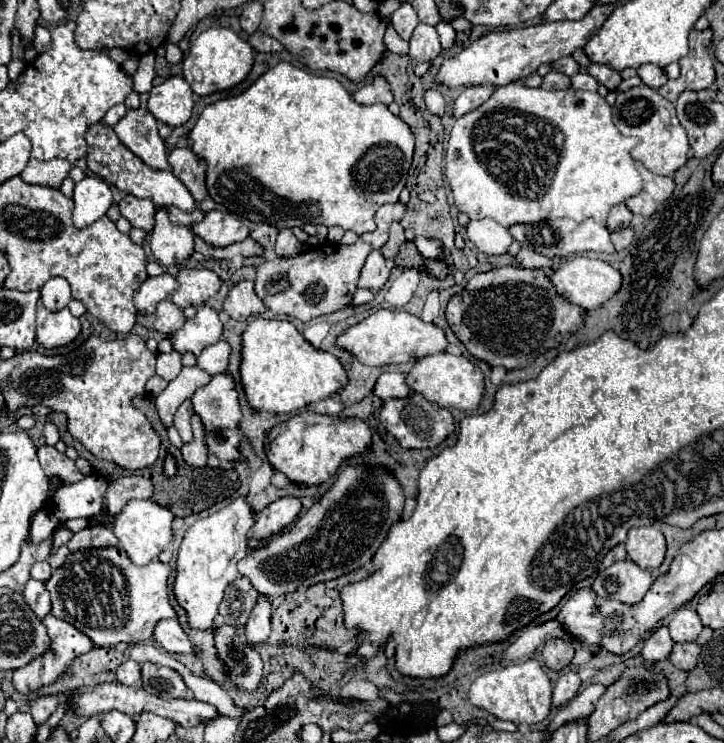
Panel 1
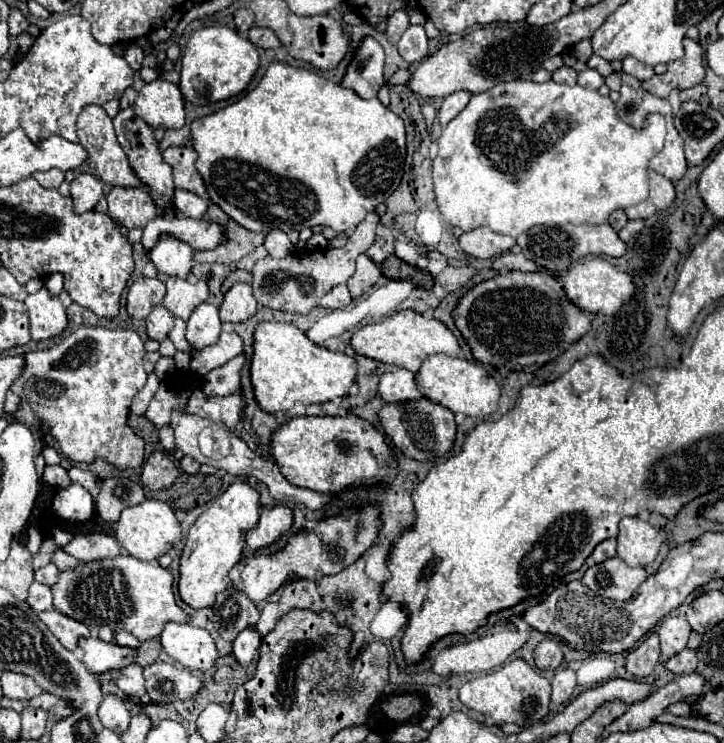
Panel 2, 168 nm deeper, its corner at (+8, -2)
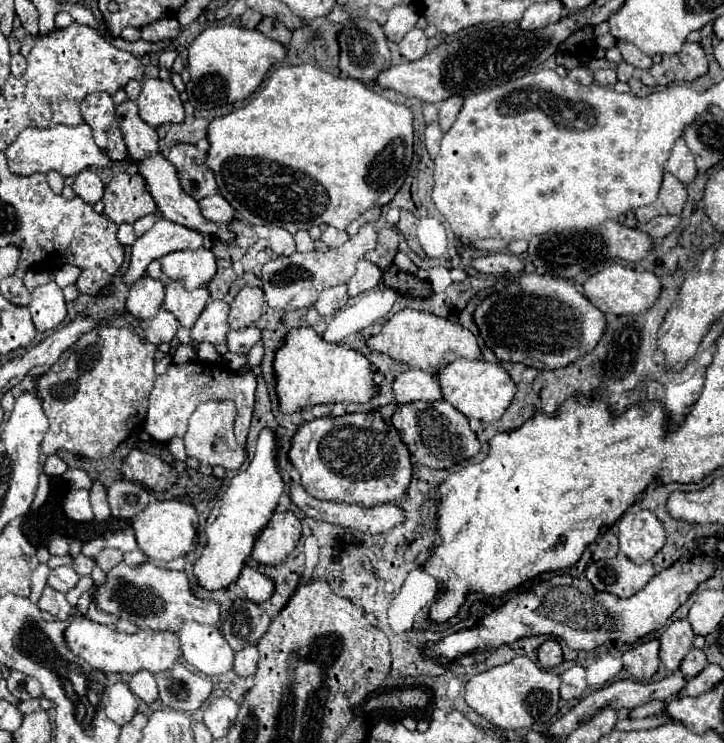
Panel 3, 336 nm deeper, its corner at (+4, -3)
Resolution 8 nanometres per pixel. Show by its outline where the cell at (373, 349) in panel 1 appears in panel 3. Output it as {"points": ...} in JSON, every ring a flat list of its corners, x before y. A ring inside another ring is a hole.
{"points":[[402,309,398,311,388,325,380,329,374,337,370,337,368,347,378,353,386,353,398,361,404,361,410,367,428,371,428,373,438,373,442,371,448,363,454,359,466,357,466,359,480,359,482,351,478,347,476,337,464,329,460,323,452,323,450,319,436,317,426,311,416,311,416,309]]}

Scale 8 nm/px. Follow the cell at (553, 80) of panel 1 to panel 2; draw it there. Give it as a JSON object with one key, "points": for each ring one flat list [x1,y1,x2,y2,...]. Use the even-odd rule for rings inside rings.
{"points":[[558,68,556,72,552,72,552,80,554,82,564,82,564,84,576,84,576,72,572,68]]}

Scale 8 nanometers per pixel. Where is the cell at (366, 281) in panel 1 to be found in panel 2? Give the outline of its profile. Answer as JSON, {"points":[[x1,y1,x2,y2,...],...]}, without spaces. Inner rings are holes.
{"points":[[360,254,360,258,356,260,356,274,348,280,348,290,352,298,360,298,362,294,366,294,380,278,382,278,380,266,372,262,368,254]]}

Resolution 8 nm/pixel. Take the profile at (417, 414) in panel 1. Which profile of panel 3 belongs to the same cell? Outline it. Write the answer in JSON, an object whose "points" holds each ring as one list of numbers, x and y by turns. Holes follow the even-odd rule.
{"points":[[416,401,400,405,392,417,392,423,398,429,402,441,408,445,414,461,430,469,450,469,452,465,474,457,482,447,476,433,468,425,468,419,448,401]]}

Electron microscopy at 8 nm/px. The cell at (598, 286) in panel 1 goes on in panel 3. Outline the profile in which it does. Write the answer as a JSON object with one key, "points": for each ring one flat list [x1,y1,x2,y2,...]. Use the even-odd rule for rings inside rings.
{"points":[[612,263,606,269,602,269,600,273,592,275,582,285,582,289,584,289,584,295,590,299,590,303,594,307,598,307,602,313,640,315,656,303,656,299,660,297,662,285,660,285,660,279,650,271,636,271,636,269,622,267,620,263]]}

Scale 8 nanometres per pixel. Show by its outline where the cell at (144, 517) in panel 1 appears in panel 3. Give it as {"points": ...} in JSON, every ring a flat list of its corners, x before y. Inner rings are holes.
{"points":[[152,501,144,511,140,511,134,517,132,527,136,533,136,541,140,549,146,553,146,557,158,563,166,563,176,557,184,557,188,551,192,551,198,531,198,513,194,505,186,501]]}

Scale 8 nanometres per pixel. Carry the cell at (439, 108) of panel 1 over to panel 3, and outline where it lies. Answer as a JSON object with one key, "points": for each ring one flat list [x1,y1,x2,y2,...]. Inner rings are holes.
{"points":[[434,121,426,127,426,149,428,149,428,155,434,159,438,155,438,149,440,149,440,139,442,139,442,129,440,125]]}

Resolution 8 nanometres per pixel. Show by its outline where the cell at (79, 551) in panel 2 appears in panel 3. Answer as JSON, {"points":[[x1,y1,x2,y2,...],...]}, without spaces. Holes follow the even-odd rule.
{"points":[[102,549,100,555,96,557,96,561,98,561,100,569,104,573,108,573,114,565,118,565,122,561,122,551,118,551,118,549]]}

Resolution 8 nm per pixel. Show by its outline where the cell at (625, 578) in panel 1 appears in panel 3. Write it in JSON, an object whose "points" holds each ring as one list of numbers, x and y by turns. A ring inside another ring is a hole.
{"points":[[618,553,612,559,594,561,586,569,586,579,596,591,606,591,616,597,632,597,654,577,652,561,636,565,626,555]]}

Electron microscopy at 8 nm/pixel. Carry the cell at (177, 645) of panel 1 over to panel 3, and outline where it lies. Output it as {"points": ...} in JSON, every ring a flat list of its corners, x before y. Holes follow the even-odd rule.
{"points":[[184,623,178,633,182,657,204,675,222,675,232,669,234,651,218,627,202,623]]}

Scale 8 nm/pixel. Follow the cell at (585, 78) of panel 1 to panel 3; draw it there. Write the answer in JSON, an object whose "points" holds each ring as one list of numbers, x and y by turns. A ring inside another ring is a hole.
{"points":[[598,69,594,71,594,83,598,85,614,85,618,81,616,69]]}

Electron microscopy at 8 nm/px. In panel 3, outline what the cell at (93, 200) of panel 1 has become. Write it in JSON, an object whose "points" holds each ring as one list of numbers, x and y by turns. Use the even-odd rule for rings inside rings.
{"points":[[84,169,82,173,78,173,78,175,76,175,72,189,74,189,74,193,76,193,78,197,82,197,86,203,94,205,96,201,100,201,100,199,102,199,104,185,102,185,100,177,98,177,94,171]]}

